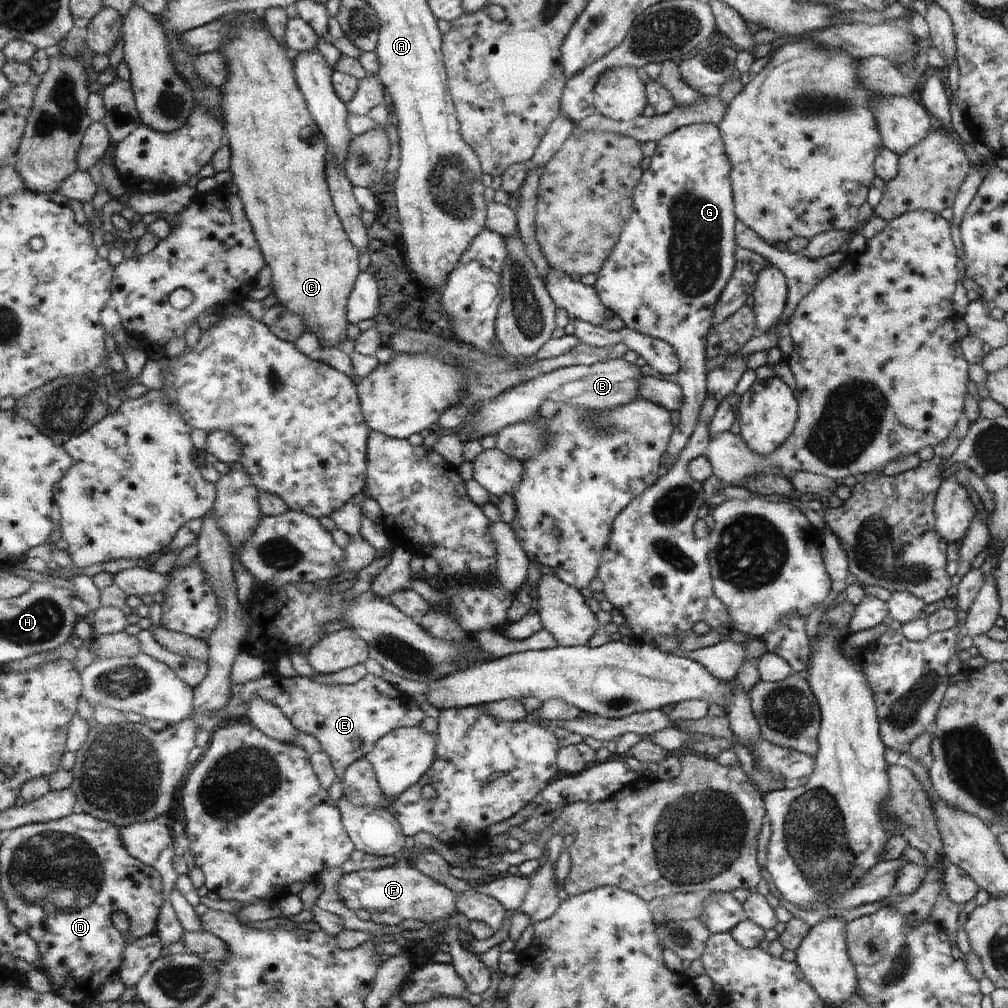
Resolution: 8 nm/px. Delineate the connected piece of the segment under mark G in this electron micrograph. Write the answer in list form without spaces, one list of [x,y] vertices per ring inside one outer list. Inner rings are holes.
[[[701,122],[698,124],[691,124],[673,132],[667,134],[663,140],[659,140],[656,143],[656,150],[651,157],[651,163],[649,168],[643,172],[641,176],[640,184],[637,184],[635,188],[635,195],[633,196],[633,214],[629,216],[629,223],[625,226],[625,230],[619,238],[619,242],[615,244],[611,256],[605,260],[603,268],[598,273],[598,279],[594,284],[594,288],[597,290],[597,294],[605,307],[611,310],[616,317],[619,317],[625,322],[626,327],[652,338],[657,338],[666,341],[678,354],[679,361],[681,362],[681,370],[678,373],[678,384],[683,388],[683,394],[685,394],[685,400],[683,400],[683,406],[679,411],[680,423],[676,426],[676,431],[671,438],[668,451],[669,461],[677,460],[681,456],[681,452],[684,452],[689,444],[689,440],[693,437],[695,428],[697,427],[697,420],[699,420],[699,414],[701,414],[701,402],[705,400],[705,394],[707,393],[707,373],[705,368],[707,367],[705,357],[705,344],[707,343],[705,336],[712,328],[713,320],[713,308],[716,307],[717,300],[720,299],[721,292],[724,291],[725,284],[732,278],[732,273],[736,268],[736,253],[735,248],[735,236],[734,225],[737,222],[733,213],[733,200],[729,181],[729,172],[731,164],[727,160],[727,154],[723,152],[723,142],[721,142],[721,134],[715,124]]]

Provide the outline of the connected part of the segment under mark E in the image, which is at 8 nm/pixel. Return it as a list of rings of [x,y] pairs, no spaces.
[[[270,673],[261,680],[245,682],[241,686],[233,685],[231,692],[233,692],[233,696],[240,697],[247,705],[251,704],[253,700],[267,700],[267,702],[279,706],[299,731],[316,737],[322,751],[330,756],[335,773],[340,780],[343,779],[347,768],[351,764],[368,756],[369,752],[373,752],[376,745],[386,735],[402,727],[420,726],[421,722],[427,717],[419,702],[415,702],[407,694],[399,692],[395,689],[395,686],[391,686],[381,677],[371,674],[354,684],[335,684],[331,686],[331,684],[317,684],[310,678],[298,675],[295,677],[280,677],[276,673]]]

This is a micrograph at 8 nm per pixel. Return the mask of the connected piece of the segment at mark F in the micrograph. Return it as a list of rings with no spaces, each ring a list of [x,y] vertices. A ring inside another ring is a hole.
[[[395,864],[389,868],[376,870],[362,870],[344,874],[339,883],[339,896],[347,904],[347,908],[357,913],[358,909],[368,912],[395,912],[401,918],[435,922],[439,919],[449,918],[457,911],[457,896],[445,885],[425,876],[423,872],[410,865]]]

